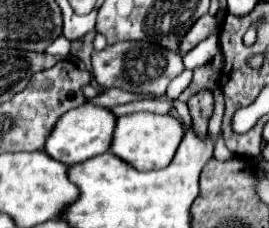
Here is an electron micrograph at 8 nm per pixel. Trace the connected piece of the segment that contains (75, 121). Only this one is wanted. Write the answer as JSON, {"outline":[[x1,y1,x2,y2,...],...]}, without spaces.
{"outline":[[86,102,80,108,68,110,56,122,56,128,52,130,52,136,48,136,48,140,46,140,44,152,50,154,52,158,64,162,66,166,80,164,80,162,84,162,88,158,100,156,100,154,110,150,114,128,116,128,116,116,112,114,112,110,108,110,104,106,96,106,92,102]]}

